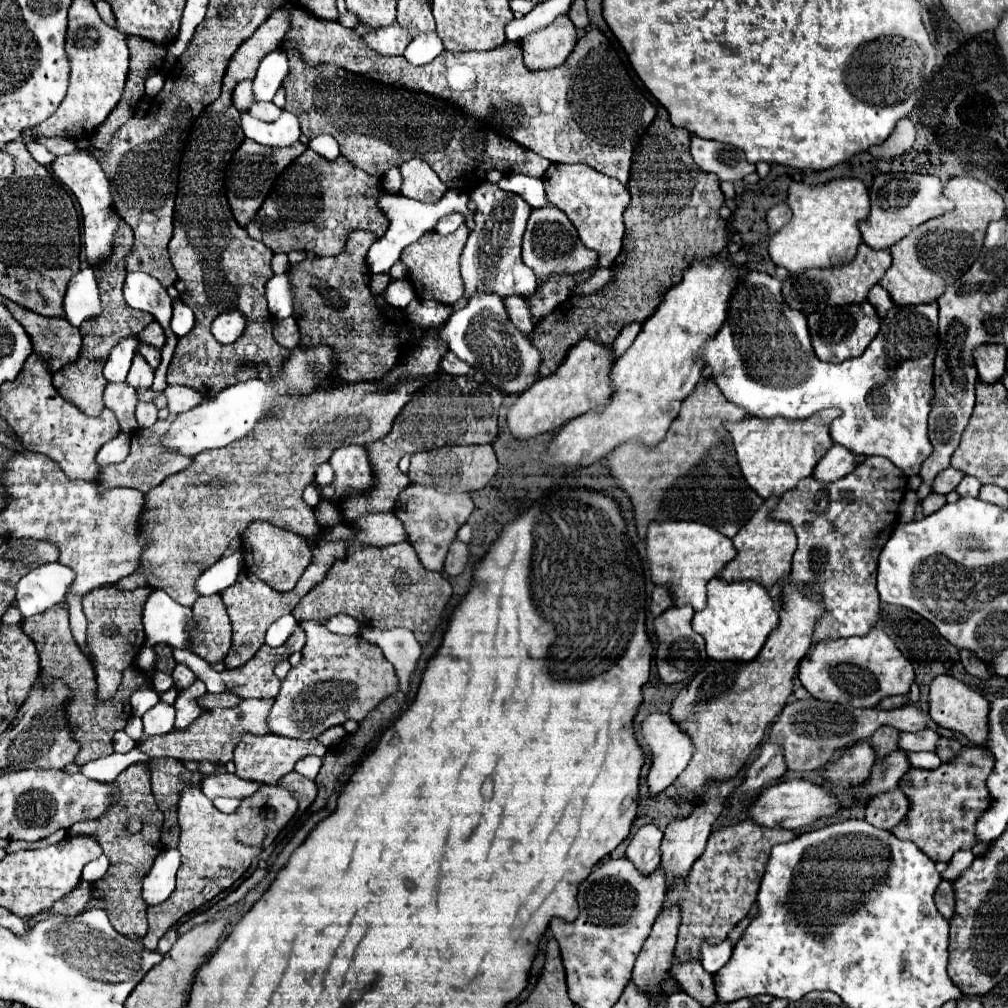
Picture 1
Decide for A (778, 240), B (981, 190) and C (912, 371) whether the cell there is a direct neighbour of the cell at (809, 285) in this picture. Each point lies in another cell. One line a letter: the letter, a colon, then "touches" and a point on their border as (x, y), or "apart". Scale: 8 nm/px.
A: touches (829, 266)
B: touches (888, 268)
C: touches (788, 304)

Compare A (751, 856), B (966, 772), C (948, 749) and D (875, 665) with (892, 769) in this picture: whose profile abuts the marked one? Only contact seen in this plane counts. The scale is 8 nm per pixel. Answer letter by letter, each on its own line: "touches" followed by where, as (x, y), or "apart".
A: apart
B: touches (901, 777)
C: apart
D: apart

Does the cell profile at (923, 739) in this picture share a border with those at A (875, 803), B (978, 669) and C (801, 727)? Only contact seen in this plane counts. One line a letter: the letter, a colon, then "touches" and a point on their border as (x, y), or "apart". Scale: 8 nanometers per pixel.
A: apart
B: apart
C: touches (914, 732)

